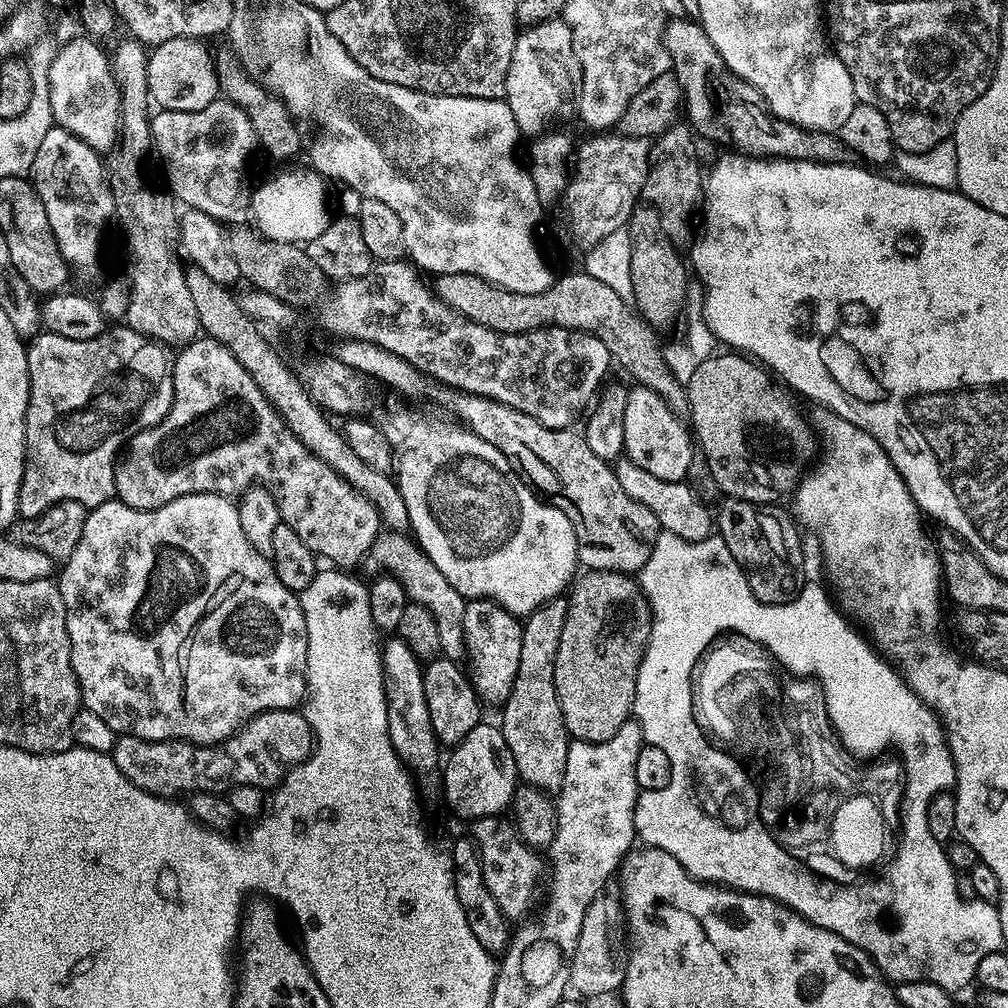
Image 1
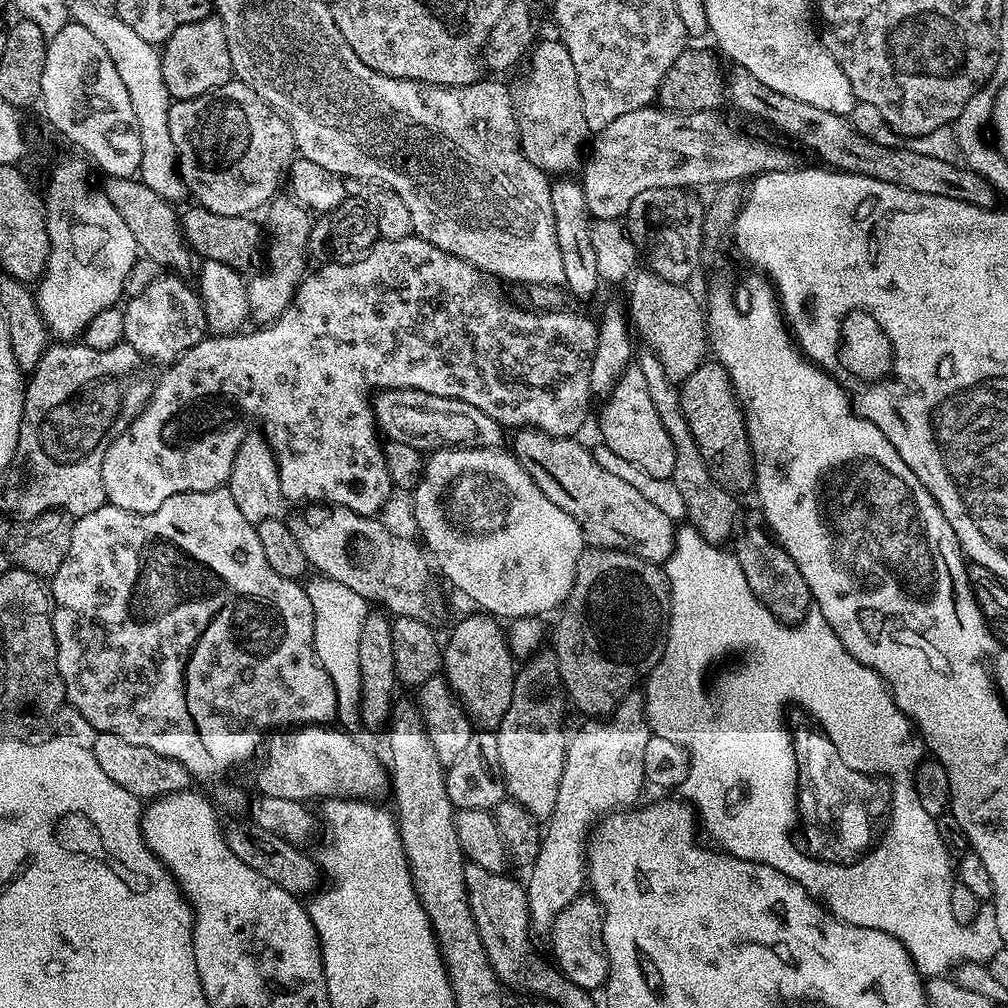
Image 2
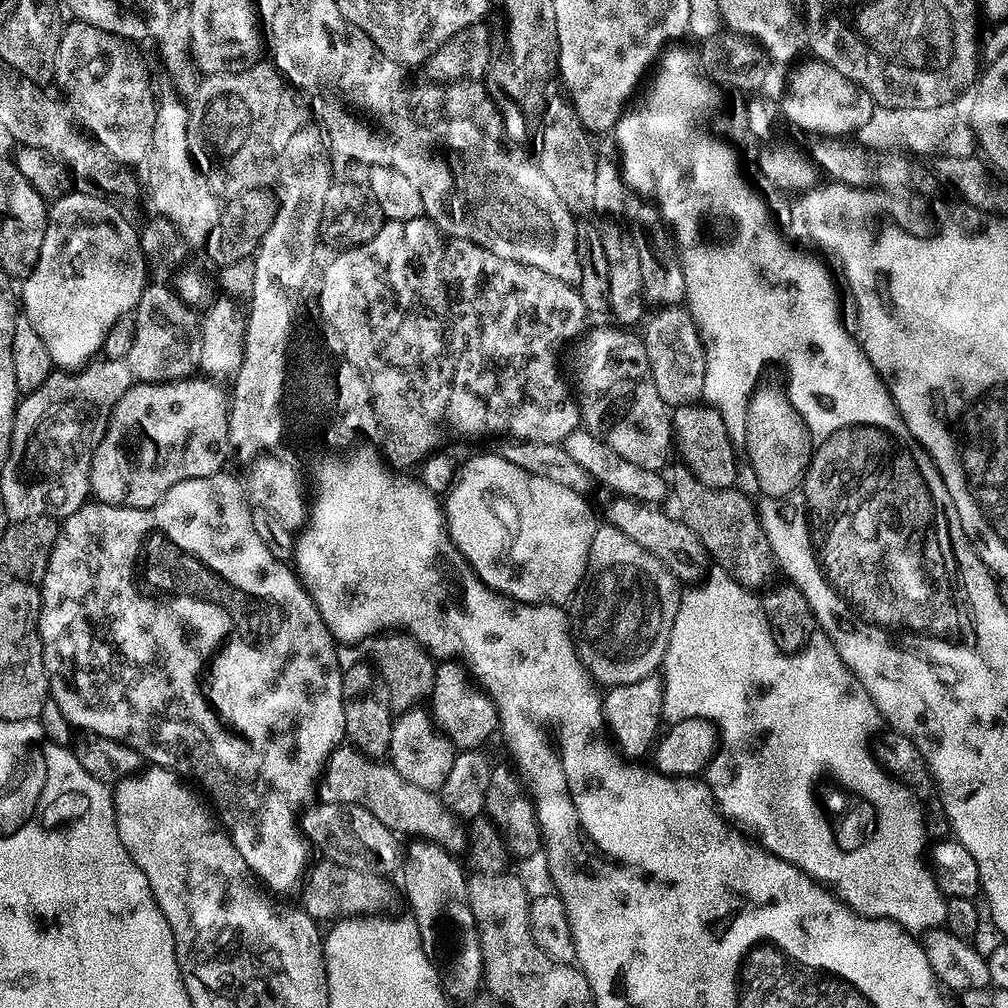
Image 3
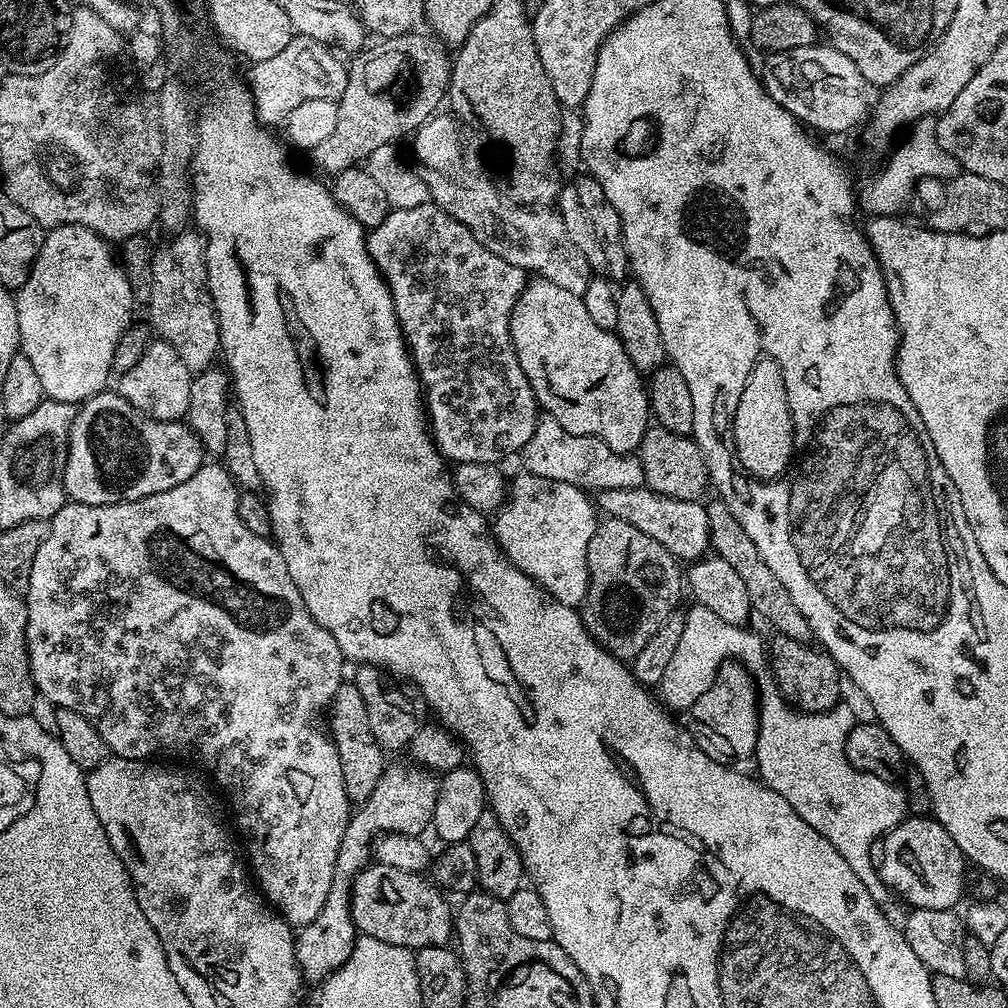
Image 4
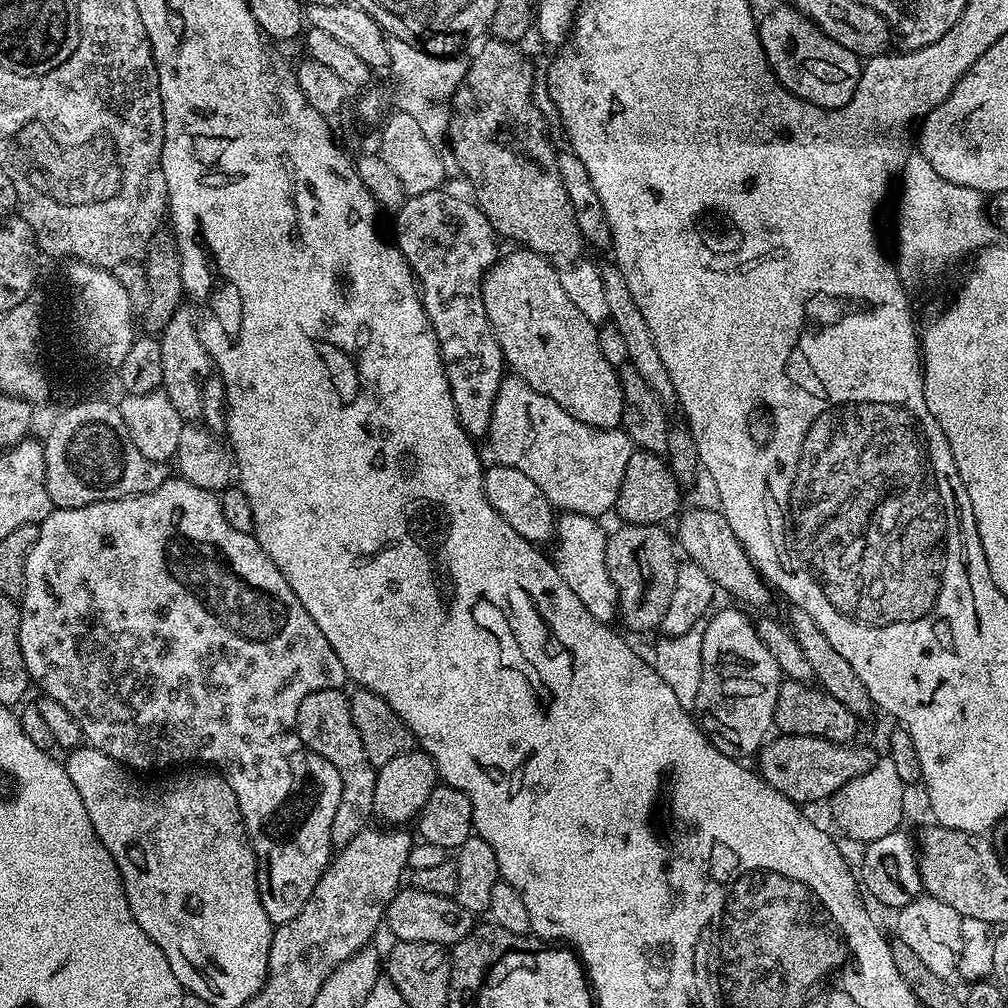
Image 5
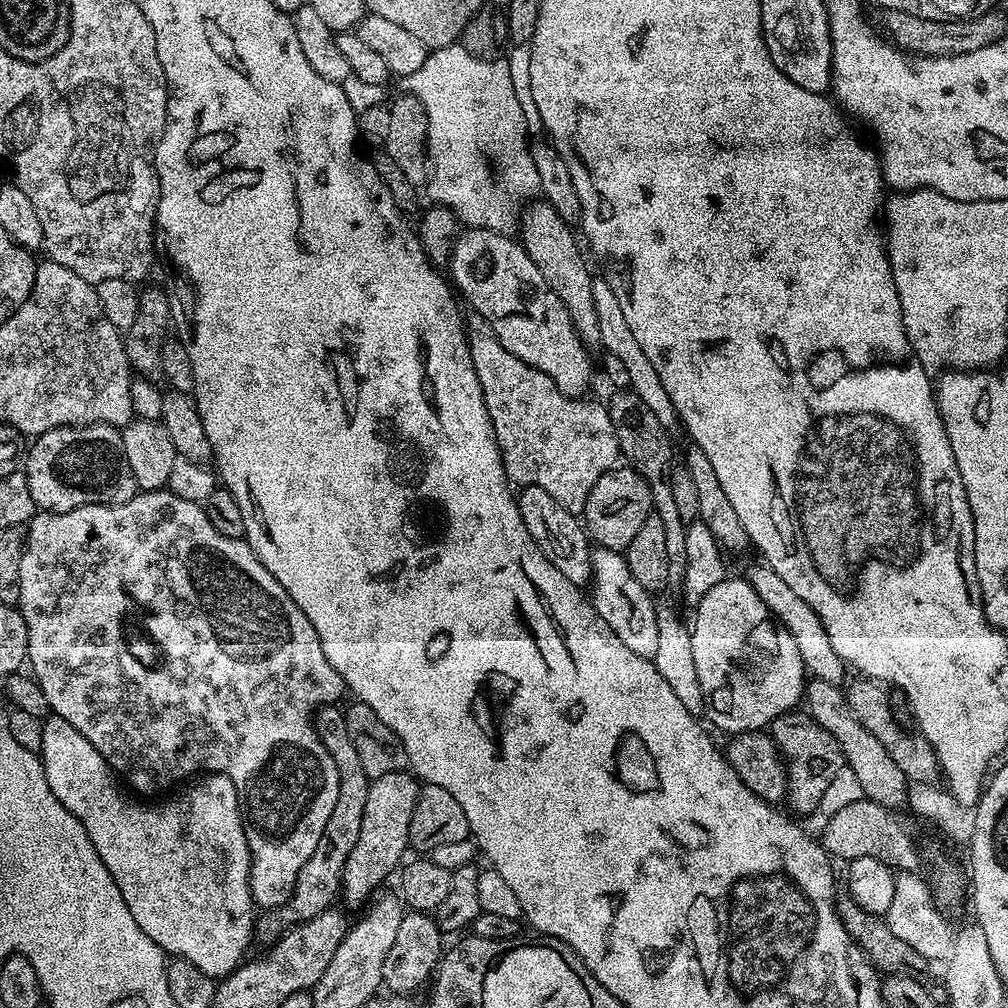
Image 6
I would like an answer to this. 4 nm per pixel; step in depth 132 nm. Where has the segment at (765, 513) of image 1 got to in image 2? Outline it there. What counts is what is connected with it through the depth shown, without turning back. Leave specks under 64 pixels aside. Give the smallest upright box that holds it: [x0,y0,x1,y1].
[734,528,813,626]

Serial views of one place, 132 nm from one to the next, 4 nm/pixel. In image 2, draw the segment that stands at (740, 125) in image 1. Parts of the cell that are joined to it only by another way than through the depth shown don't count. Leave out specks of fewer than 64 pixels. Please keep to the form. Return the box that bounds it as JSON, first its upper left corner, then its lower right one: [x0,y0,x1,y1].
[726,66,998,208]

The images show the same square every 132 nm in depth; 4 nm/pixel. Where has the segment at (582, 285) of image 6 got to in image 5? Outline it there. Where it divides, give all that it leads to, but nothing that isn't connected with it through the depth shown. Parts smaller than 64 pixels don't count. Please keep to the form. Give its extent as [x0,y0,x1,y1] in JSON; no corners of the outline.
[447,38,586,262]

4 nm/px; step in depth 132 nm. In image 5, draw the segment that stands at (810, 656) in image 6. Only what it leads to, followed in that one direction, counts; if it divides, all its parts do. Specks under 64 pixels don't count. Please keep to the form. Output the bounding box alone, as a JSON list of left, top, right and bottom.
[674,508,773,609]

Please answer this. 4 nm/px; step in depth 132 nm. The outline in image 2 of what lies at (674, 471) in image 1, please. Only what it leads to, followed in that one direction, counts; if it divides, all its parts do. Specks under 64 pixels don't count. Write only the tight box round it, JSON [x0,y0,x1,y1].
[600,367,674,479]

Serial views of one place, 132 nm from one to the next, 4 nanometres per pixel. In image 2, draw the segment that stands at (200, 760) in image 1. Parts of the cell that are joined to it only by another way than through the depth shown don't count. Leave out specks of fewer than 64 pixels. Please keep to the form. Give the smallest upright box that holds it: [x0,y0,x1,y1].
[92,726,390,802]

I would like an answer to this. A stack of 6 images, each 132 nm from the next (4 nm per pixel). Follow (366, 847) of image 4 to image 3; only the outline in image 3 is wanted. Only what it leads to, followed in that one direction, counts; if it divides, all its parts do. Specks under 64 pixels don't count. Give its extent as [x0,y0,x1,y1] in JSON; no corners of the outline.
[387,707,457,793]

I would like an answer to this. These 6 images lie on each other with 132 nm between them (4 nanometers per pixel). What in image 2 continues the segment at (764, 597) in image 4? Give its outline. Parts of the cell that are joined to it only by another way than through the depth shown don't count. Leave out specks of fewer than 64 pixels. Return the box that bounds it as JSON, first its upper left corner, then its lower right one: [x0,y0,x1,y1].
[638,350,737,545]

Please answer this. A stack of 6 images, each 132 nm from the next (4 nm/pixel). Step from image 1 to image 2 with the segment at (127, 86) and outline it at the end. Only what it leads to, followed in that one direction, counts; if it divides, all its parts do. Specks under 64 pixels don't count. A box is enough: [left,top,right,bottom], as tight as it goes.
[123,274,205,366]

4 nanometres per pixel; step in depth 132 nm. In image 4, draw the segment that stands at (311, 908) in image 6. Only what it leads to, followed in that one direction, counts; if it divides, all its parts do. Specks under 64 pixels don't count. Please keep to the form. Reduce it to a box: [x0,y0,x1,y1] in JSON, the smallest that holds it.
[326,683,386,805]

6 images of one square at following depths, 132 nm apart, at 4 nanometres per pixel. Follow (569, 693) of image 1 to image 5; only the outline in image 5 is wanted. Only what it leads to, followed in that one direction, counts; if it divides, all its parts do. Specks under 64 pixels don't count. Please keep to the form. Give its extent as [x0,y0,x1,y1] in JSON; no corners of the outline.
[606,524,678,632]

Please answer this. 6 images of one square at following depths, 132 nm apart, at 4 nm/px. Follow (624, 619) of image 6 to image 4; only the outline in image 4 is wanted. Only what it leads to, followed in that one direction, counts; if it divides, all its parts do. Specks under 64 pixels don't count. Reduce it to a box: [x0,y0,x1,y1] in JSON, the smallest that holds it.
[490,471,598,606]

